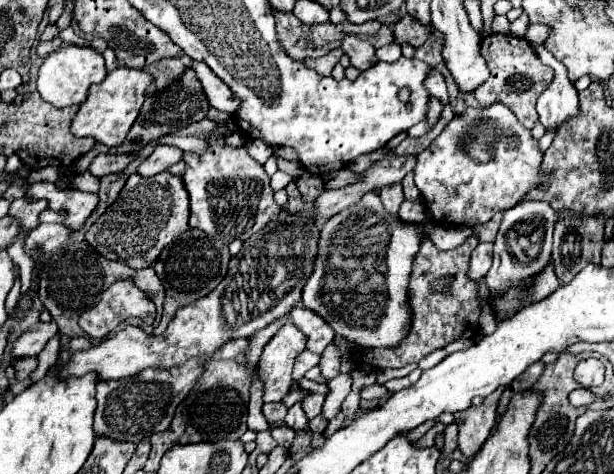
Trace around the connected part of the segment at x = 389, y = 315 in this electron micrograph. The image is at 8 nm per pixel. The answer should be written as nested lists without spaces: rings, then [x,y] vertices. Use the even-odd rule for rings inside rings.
[[[379,192],[365,194],[361,202],[341,210],[323,224],[315,270],[301,294],[303,308],[319,314],[351,348],[399,346],[411,328],[407,282],[421,240],[429,238],[439,250],[447,251],[461,246],[471,234],[473,228],[461,226],[405,224],[385,212]]]

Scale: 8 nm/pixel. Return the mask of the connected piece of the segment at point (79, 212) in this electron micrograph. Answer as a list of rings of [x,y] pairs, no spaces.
[[[37,182],[27,188],[29,188],[29,194],[47,200],[49,210],[53,212],[63,210],[67,214],[63,220],[63,226],[71,226],[71,230],[79,230],[99,202],[97,194],[87,194],[79,190],[57,190],[55,184],[49,184],[49,182]]]

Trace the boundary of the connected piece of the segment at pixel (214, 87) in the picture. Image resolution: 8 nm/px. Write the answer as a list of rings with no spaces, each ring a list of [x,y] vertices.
[[[193,62],[193,70],[197,72],[197,78],[203,84],[209,104],[213,108],[217,108],[219,112],[233,116],[235,110],[239,110],[239,100],[235,100],[235,94],[231,92],[231,88],[227,84],[219,82],[219,76],[211,74],[211,70],[207,70],[207,64],[203,64],[203,62]]]

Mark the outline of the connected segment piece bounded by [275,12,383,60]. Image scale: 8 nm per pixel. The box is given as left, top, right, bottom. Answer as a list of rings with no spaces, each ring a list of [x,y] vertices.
[[[275,12],[275,22],[277,22],[277,38],[279,42],[283,44],[283,48],[287,50],[287,54],[295,60],[305,60],[305,58],[319,58],[335,48],[341,46],[343,38],[347,34],[353,34],[353,36],[375,36],[381,28],[383,22],[379,20],[371,20],[371,22],[365,22],[365,24],[351,24],[351,22],[341,22],[341,24],[331,24],[331,22],[325,22],[325,24],[313,24],[313,26],[305,26],[301,24],[293,12]]]

